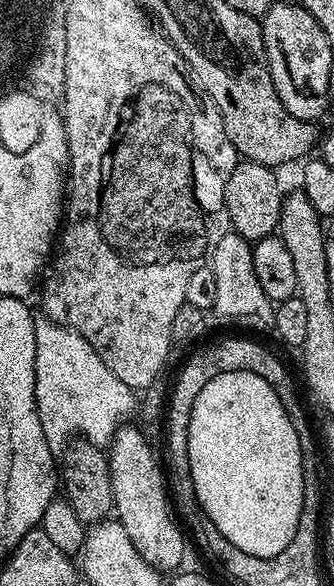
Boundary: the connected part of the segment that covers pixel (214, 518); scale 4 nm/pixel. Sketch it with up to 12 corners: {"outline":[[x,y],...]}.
{"outline":[[248,371],[204,383],[188,463],[206,521],[248,555],[288,547],[296,427]]}

